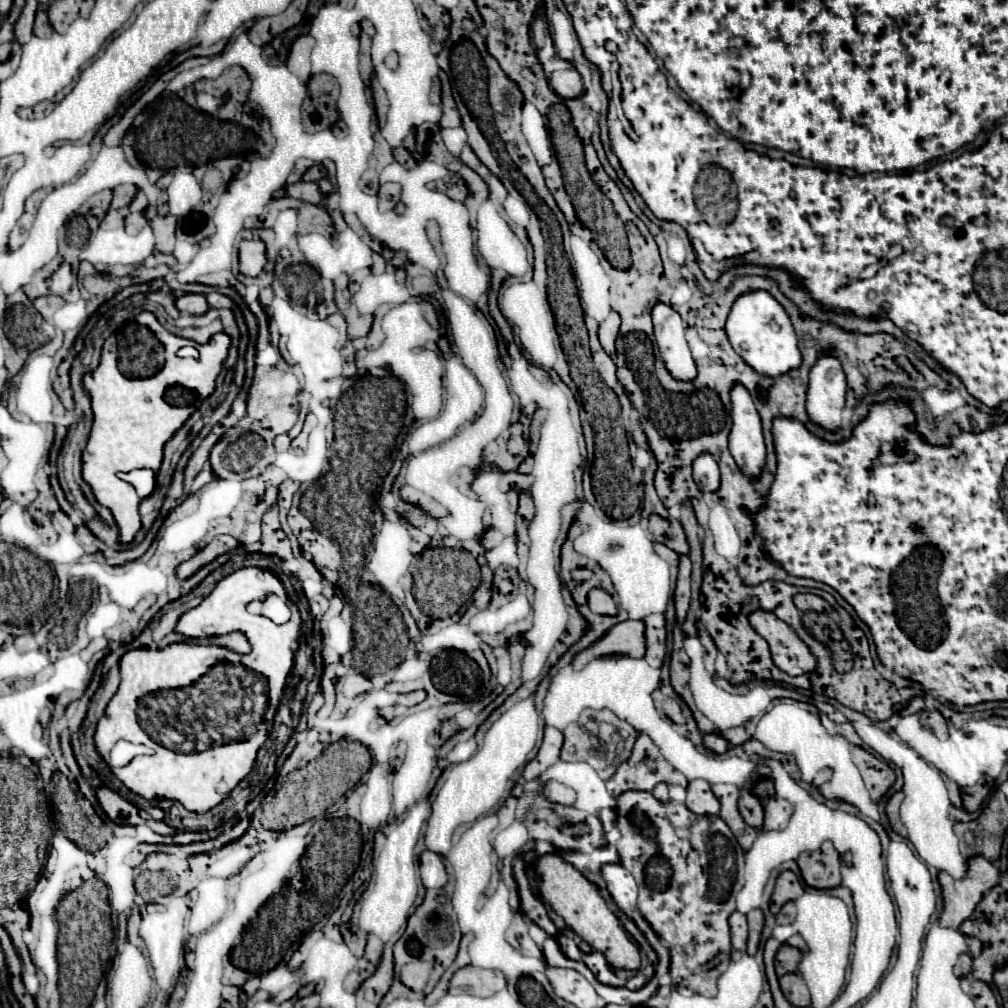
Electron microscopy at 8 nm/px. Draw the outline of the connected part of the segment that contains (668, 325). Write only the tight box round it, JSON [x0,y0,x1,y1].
[652,303,698,381]

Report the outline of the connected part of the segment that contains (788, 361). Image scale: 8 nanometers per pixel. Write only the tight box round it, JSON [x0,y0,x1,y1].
[726,291,802,377]

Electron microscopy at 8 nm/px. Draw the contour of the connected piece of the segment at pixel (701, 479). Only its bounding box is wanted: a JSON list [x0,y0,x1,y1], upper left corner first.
[694,455,720,495]

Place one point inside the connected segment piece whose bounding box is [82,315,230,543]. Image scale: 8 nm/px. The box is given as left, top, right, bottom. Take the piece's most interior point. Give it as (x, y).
(141, 394)

